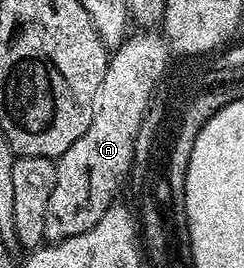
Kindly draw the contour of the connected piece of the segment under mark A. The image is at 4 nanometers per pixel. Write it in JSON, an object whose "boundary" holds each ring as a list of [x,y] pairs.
{"boundary":[[[141,29],[136,33],[138,35],[130,34],[125,42],[110,54],[107,73],[103,73],[103,81],[99,81],[99,89],[95,93],[95,109],[91,125],[87,125],[87,133],[83,133],[83,137],[79,137],[79,141],[75,141],[75,145],[71,145],[71,149],[67,149],[67,153],[63,153],[56,160],[55,189],[51,189],[51,215],[55,222],[51,231],[52,234],[54,231],[57,239],[86,235],[104,217],[107,209],[114,206],[116,199],[113,198],[120,193],[125,178],[126,181],[130,178],[141,122],[148,111],[148,103],[155,99],[153,90],[156,89],[157,82],[164,77],[165,66],[171,58],[169,44],[156,30]]]}

